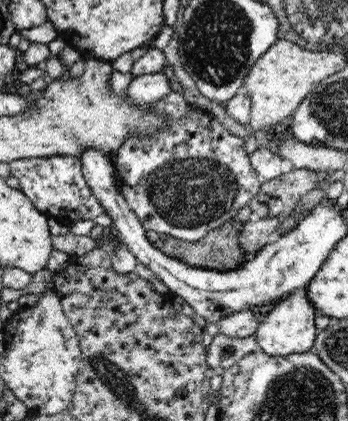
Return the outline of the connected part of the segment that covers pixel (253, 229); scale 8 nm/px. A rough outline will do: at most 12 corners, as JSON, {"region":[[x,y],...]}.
{"region":[[254,217],[243,224],[238,241],[245,259],[277,236],[280,223]]}

